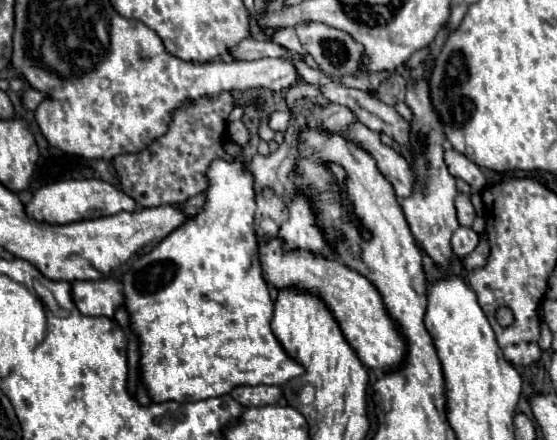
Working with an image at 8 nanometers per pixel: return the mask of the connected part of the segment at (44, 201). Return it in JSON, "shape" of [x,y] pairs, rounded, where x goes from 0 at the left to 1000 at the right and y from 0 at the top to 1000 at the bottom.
{"shape":[[[165,405],[165,409],[115,409],[115,414],[86,418],[86,423],[72,427],[61,441],[57,459],[47,468],[47,482],[50,482],[54,495],[61,495],[68,505],[83,505],[83,509],[140,505],[140,500],[169,495],[169,491],[183,486],[183,477],[194,477],[194,491],[212,486],[219,477],[241,482],[244,477],[244,459],[230,441],[223,441],[219,432],[205,427],[201,418]]]}

